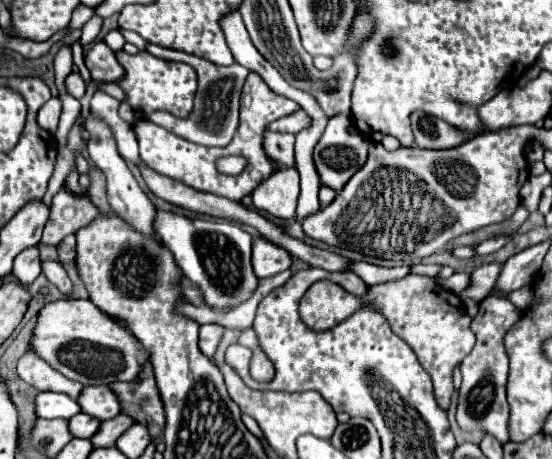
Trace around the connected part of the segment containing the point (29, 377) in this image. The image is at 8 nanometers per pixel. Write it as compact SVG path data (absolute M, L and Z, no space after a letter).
M25 352L23 354L23 358L17 364L17 374L27 384L31 384L33 388L37 388L41 392L45 392L45 390L63 392L63 394L71 396L73 400L79 396L79 392L83 388L79 382L69 380L63 374L55 372L47 362L43 362L41 358L37 358L33 352Z

